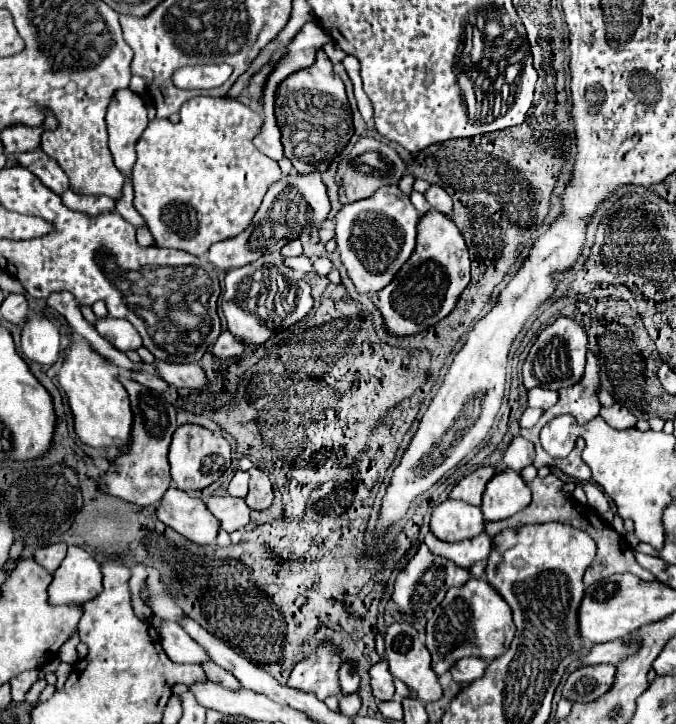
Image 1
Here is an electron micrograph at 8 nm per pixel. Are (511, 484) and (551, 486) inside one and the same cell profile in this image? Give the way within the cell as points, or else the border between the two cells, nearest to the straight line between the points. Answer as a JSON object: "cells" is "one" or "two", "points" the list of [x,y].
{"cells":"two","points":[[486,525],[489,525],[491,522],[506,520],[529,506],[532,502],[532,494],[527,483]]}

